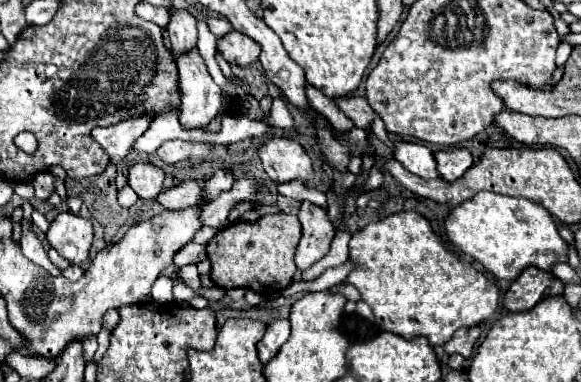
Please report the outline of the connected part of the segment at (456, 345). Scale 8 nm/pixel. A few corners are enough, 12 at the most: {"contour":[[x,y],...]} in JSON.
{"contour":[[480,327],[458,329],[446,353],[470,357],[480,337]]}

